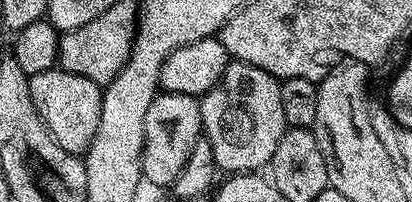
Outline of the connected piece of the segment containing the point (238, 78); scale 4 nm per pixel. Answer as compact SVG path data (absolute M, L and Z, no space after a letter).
M230 62L216 86L200 97L203 136L211 142L211 154L215 154L215 162L222 173L253 174L268 165L275 154L275 146L279 146L279 138L283 138L287 130L283 118L283 102L279 99L280 89L281 81L267 74L267 70L259 70L259 66L250 64Z

